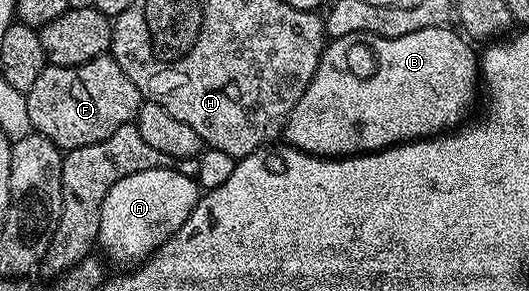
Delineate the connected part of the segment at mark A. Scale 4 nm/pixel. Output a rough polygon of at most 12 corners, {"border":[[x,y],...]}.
{"border":[[176,169],[125,175],[101,203],[98,244],[142,263],[201,190]]}

